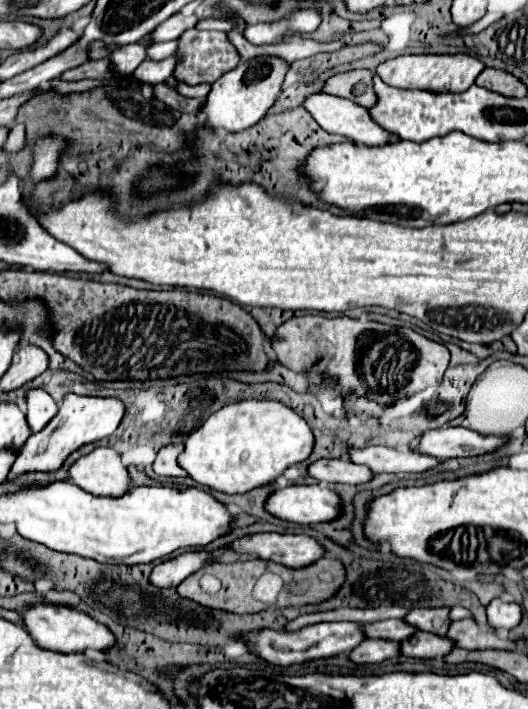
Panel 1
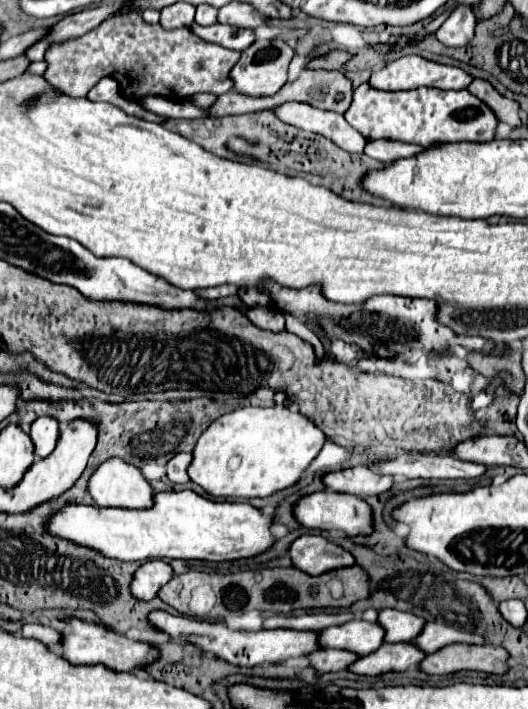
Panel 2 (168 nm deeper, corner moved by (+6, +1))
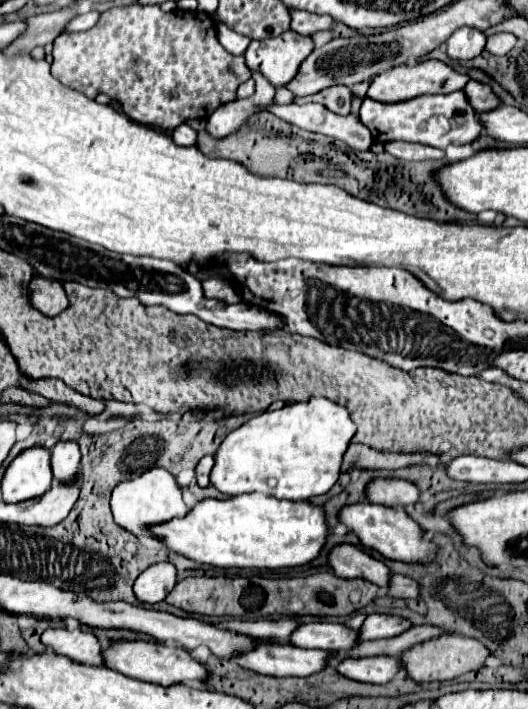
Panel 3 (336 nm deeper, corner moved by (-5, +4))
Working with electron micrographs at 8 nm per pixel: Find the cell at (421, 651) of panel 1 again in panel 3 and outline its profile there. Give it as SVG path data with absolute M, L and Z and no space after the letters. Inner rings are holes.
M366 656L366 658L344 658L336 670L352 680L358 682L372 682L372 684L384 684L390 682L400 670L402 660L392 656Z

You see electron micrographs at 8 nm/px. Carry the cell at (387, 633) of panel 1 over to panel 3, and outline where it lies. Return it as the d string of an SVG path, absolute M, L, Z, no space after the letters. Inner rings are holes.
M310 622L300 626L290 644L298 648L322 648L322 650L338 650L348 652L360 642L360 630L352 630L346 624L334 622Z

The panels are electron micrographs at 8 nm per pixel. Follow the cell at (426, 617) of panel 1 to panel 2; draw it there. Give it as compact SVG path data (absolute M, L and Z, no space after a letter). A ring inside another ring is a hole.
M381 609L377 623L385 629L387 643L399 643L413 639L423 629L423 619L411 613L403 613L397 609Z

